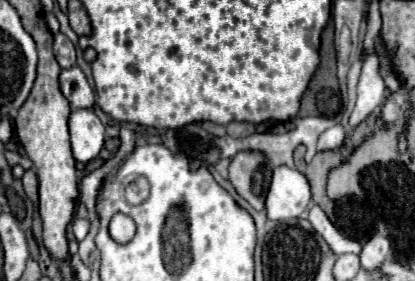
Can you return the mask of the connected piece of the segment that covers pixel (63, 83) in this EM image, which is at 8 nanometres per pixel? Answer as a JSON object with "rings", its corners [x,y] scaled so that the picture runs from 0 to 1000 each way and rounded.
{"rings":[[[188,235],[145,256],[145,320],[164,349],[173,391],[227,377],[227,320],[217,313],[202,256]]]}

